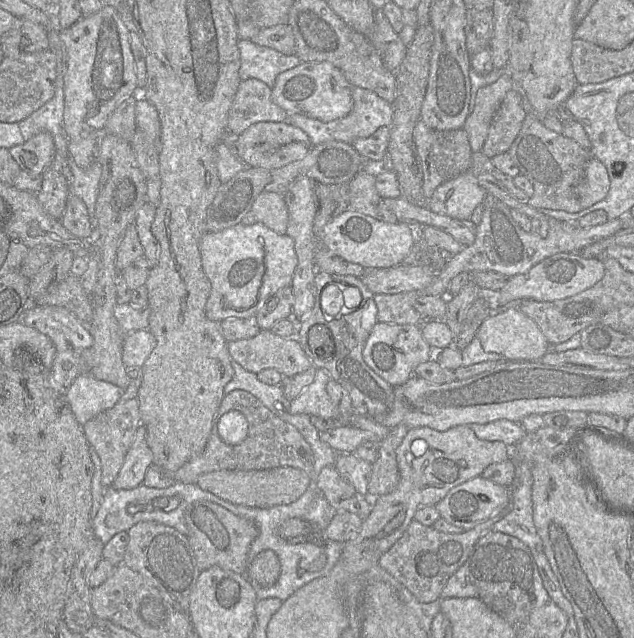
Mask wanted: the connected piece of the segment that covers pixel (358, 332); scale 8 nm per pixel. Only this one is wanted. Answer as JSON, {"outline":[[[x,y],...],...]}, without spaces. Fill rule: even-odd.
{"outline":[[[318,270],[315,275],[315,303],[309,314],[296,321],[295,337],[317,369],[325,369],[332,379],[349,393],[353,406],[352,425],[373,434],[374,442],[382,442],[390,428],[384,425],[384,418],[394,406],[395,390],[375,373],[364,361],[362,352],[368,336],[377,320],[377,306],[374,294],[353,275],[339,275]],[[329,284],[338,286],[344,296],[344,307],[338,315],[331,317],[323,312],[321,296]]]}

